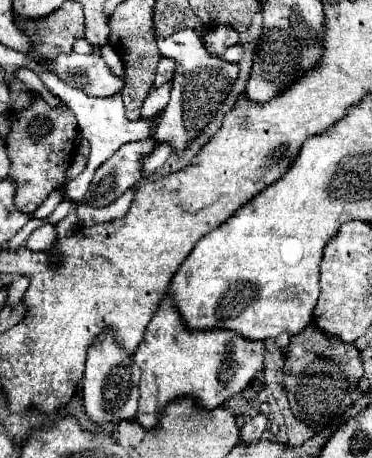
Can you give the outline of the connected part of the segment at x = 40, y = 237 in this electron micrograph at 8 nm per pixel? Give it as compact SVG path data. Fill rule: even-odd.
M43 223L39 229L35 229L27 239L27 249L31 251L47 251L57 241L57 231L53 223Z

